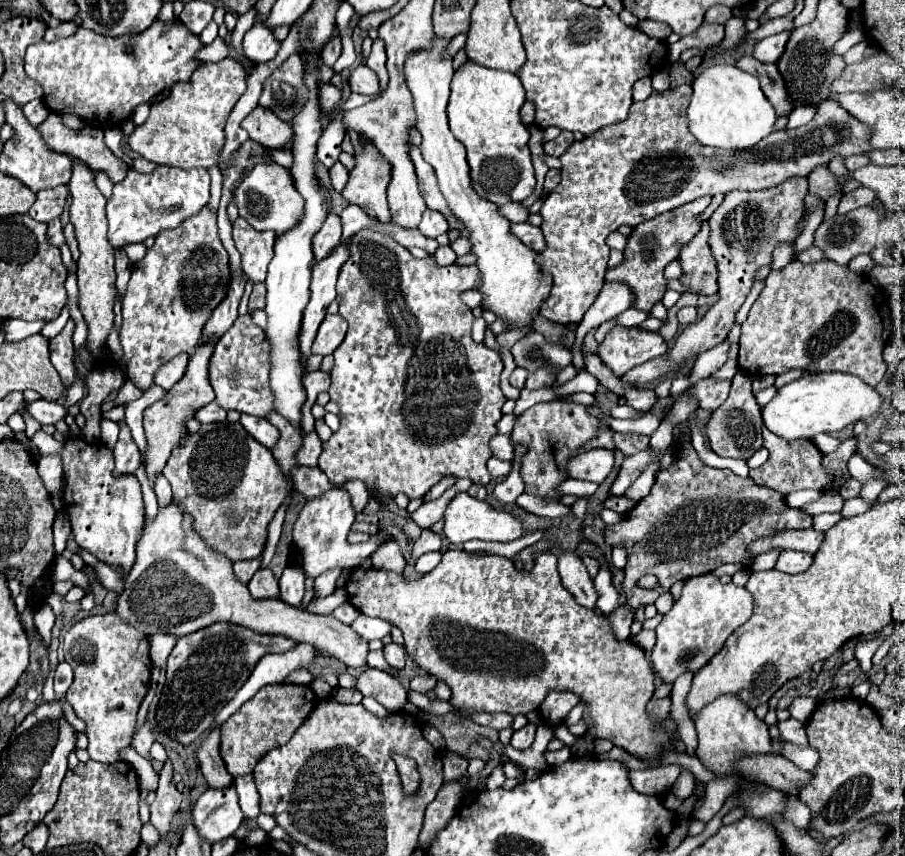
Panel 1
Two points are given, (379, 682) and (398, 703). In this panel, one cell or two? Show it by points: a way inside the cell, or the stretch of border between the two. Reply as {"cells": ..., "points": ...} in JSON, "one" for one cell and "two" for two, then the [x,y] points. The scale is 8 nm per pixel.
{"cells":"one","points":[[395,687]]}

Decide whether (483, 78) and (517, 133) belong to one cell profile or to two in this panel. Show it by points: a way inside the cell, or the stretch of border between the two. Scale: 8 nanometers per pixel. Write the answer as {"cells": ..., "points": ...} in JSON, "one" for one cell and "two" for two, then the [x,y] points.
{"cells":"one","points":[[510,117],[514,123]]}

